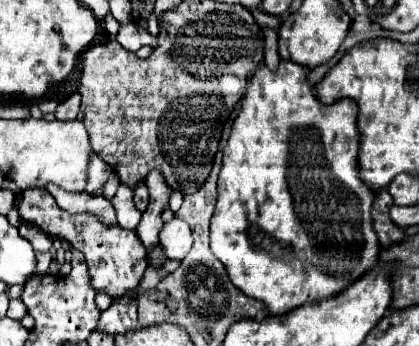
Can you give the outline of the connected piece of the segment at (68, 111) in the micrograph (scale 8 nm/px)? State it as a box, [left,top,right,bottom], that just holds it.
[55,93,79,121]

